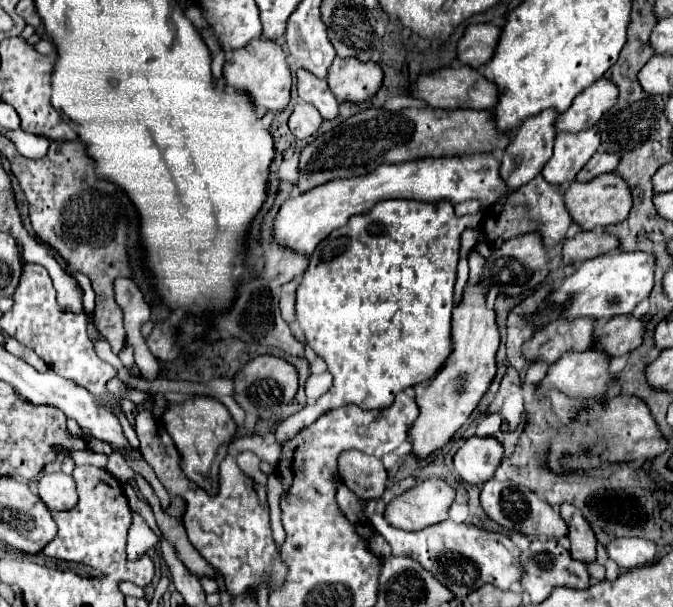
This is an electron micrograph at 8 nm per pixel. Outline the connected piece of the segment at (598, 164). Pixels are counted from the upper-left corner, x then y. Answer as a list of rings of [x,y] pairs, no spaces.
[[[594,153],[592,159],[588,161],[588,165],[582,167],[582,171],[578,173],[576,181],[580,181],[580,183],[592,181],[598,175],[612,173],[616,169],[616,165],[618,165],[618,155],[612,155],[612,153]]]

